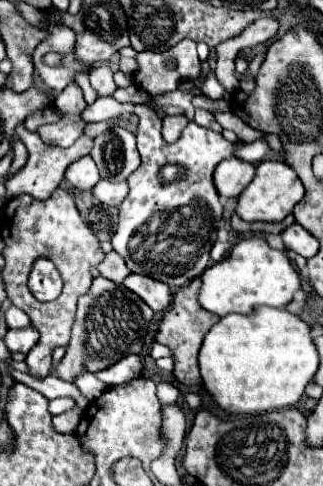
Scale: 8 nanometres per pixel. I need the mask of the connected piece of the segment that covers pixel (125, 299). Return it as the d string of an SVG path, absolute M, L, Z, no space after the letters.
M96 277L86 295L78 299L78 311L72 325L70 343L66 355L56 365L56 375L62 379L62 371L78 371L78 355L128 355L140 353L144 335L152 319L152 309L124 285L116 285L110 279Z

